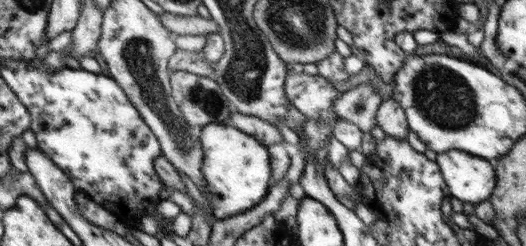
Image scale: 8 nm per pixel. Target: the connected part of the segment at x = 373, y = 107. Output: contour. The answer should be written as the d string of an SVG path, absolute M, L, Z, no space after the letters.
M363 82L341 92L332 101L332 109L339 118L354 123L362 132L370 132L376 125L381 102L379 88L372 82Z

